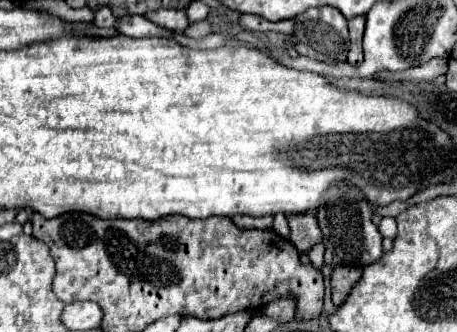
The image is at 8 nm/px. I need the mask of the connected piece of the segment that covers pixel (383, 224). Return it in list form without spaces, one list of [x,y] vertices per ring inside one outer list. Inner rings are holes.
[[[384,217],[384,219],[378,223],[378,231],[380,231],[384,237],[394,239],[394,237],[396,237],[396,221],[394,221],[392,217]]]

